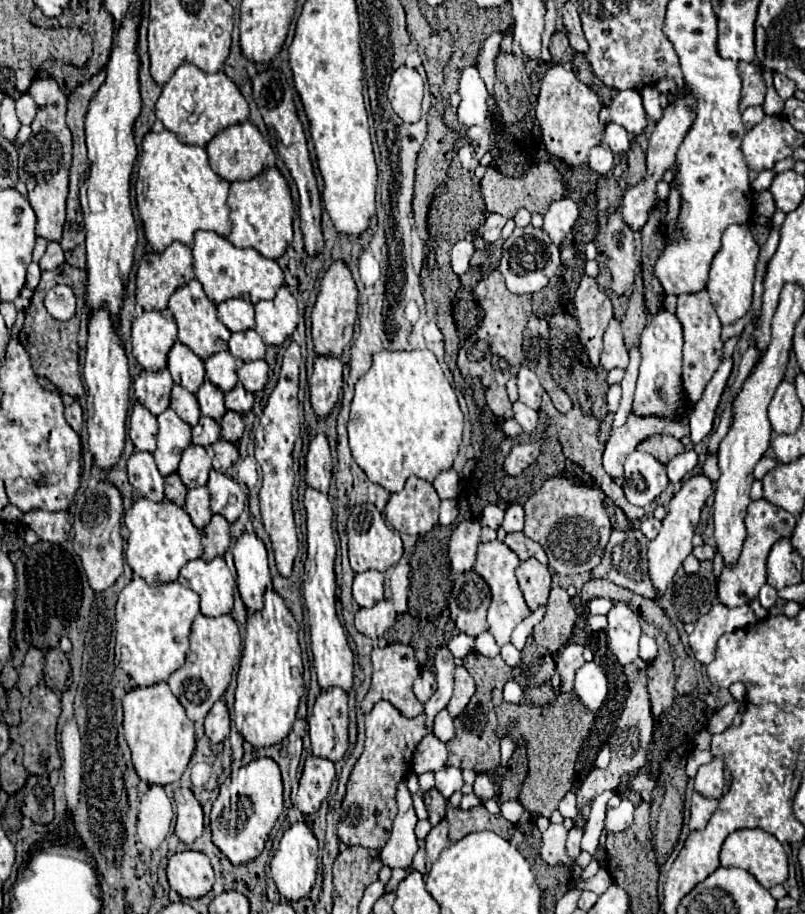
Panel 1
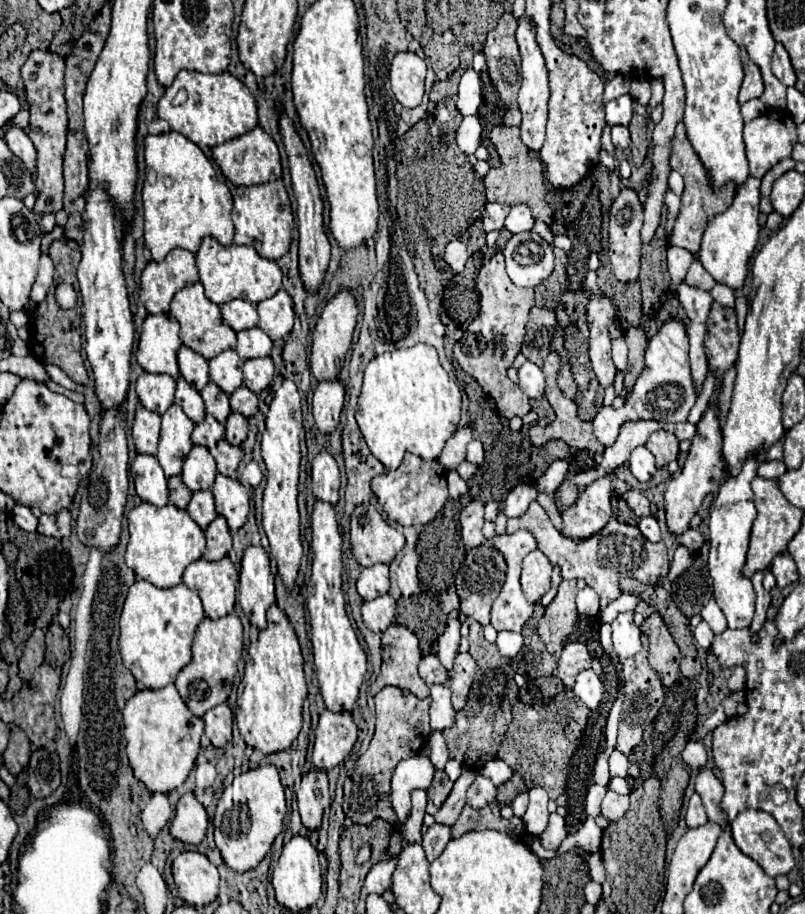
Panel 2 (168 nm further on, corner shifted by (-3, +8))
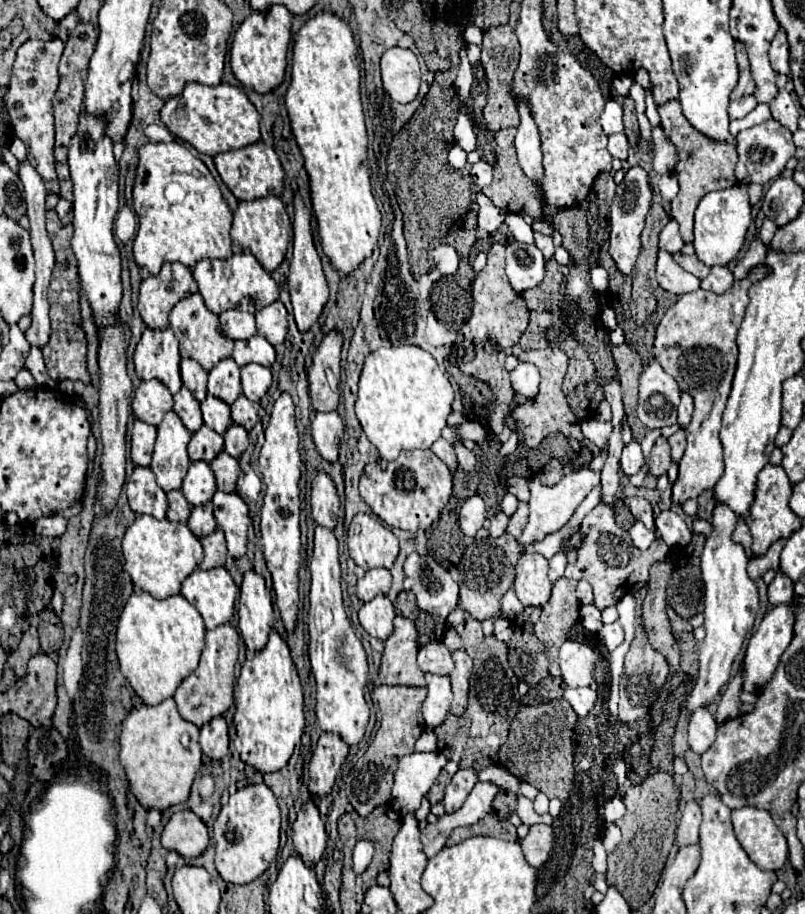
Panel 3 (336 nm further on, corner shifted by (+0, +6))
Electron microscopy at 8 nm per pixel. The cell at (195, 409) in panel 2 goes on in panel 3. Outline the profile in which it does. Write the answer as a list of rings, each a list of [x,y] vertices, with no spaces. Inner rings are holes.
[[[181,386],[181,390],[173,396],[173,400],[175,400],[173,410],[179,414],[179,418],[183,420],[185,428],[189,432],[197,432],[203,426],[199,402],[193,398],[193,394],[185,386]]]

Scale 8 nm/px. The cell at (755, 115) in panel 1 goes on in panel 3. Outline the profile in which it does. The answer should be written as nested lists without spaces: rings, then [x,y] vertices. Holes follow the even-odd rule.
[[[743,96],[743,98],[739,98],[739,100],[733,100],[733,102],[729,104],[729,118],[731,118],[731,120],[745,118],[755,106],[757,106],[755,96]]]

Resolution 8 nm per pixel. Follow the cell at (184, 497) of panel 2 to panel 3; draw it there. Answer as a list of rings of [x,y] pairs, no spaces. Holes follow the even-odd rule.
[[[171,490],[167,492],[167,498],[169,498],[169,510],[167,510],[167,518],[171,522],[185,522],[189,518],[189,502],[185,500],[185,496],[181,494],[181,490]]]

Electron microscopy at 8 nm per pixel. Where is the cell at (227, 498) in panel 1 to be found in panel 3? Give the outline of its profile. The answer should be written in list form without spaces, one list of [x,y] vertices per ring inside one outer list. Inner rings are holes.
[[[217,490],[213,496],[213,506],[215,506],[215,520],[219,528],[225,532],[229,554],[233,558],[243,556],[247,544],[247,528],[251,524],[247,504],[237,492]]]

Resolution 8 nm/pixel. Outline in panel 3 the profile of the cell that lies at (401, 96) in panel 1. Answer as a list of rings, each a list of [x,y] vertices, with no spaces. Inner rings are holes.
[[[389,48],[381,58],[383,88],[399,104],[409,104],[419,92],[419,60],[407,48]]]

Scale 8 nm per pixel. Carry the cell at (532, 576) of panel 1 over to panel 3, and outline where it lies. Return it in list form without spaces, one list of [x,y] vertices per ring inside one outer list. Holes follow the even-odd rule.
[[[523,552],[515,572],[515,594],[523,606],[543,606],[551,596],[551,582],[547,578],[549,564],[537,552]]]

